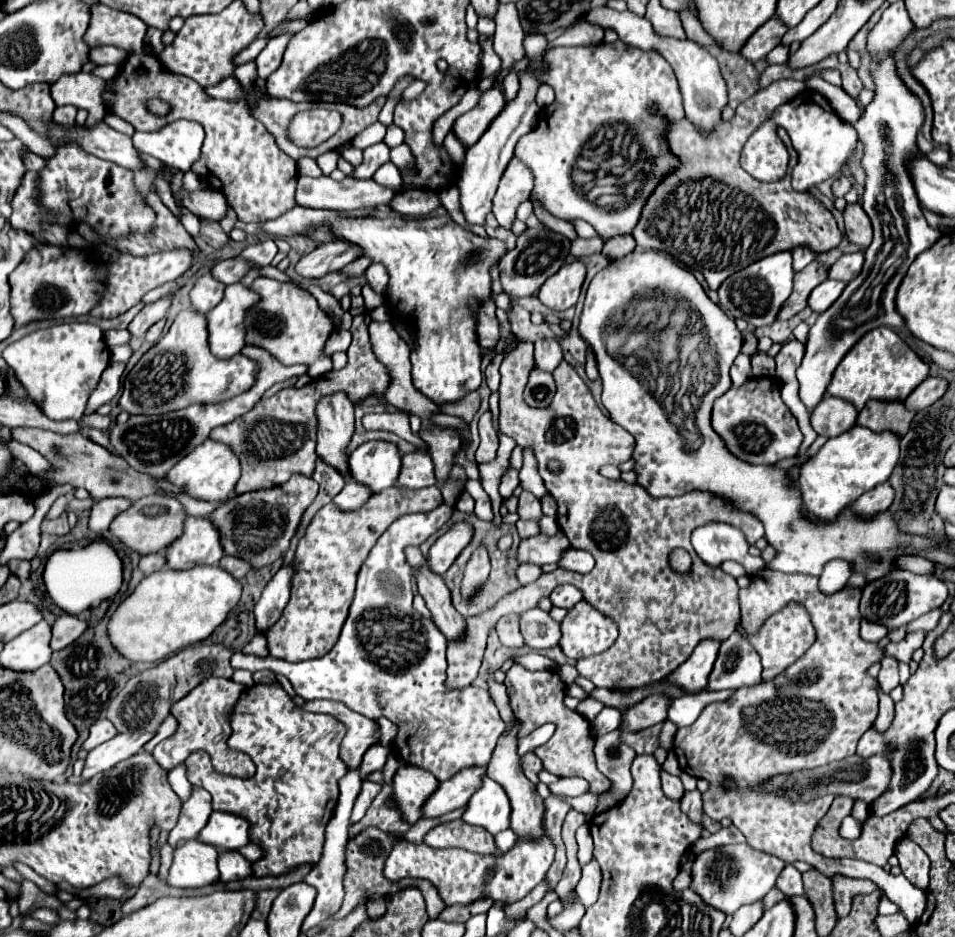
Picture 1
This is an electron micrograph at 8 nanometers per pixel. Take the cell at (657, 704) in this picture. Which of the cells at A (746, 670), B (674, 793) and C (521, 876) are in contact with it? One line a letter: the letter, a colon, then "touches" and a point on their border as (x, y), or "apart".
A: apart
B: apart
C: apart

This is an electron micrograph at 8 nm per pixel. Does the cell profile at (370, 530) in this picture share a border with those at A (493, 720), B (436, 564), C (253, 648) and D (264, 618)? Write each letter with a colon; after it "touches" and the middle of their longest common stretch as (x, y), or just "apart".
A: touches (355, 589)
B: apart
C: touches (266, 644)
D: touches (288, 600)

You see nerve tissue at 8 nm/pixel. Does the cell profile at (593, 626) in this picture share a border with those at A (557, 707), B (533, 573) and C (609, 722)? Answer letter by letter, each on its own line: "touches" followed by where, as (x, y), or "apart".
A: apart
B: apart
C: apart

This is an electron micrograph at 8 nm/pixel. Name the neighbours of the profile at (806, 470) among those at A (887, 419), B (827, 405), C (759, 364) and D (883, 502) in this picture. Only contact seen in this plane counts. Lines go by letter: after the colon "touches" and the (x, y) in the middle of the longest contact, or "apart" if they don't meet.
A: touches (878, 431)
B: touches (842, 432)
C: apart
D: touches (868, 491)

